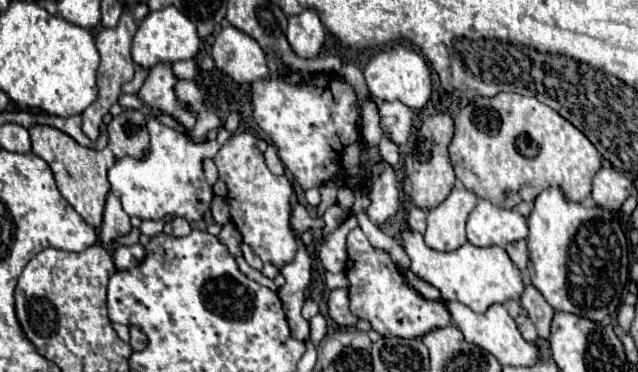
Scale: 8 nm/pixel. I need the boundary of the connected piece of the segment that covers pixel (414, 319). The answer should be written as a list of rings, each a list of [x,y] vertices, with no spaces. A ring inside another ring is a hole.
[[[357,226],[347,236],[347,278],[351,282],[349,286],[349,298],[351,298],[351,312],[357,318],[367,320],[373,330],[377,330],[385,338],[421,338],[429,330],[445,328],[451,324],[451,316],[443,302],[429,302],[421,298],[413,288],[409,288],[399,272],[399,268],[391,262],[389,254],[383,250],[377,250],[369,244],[367,236]]]

